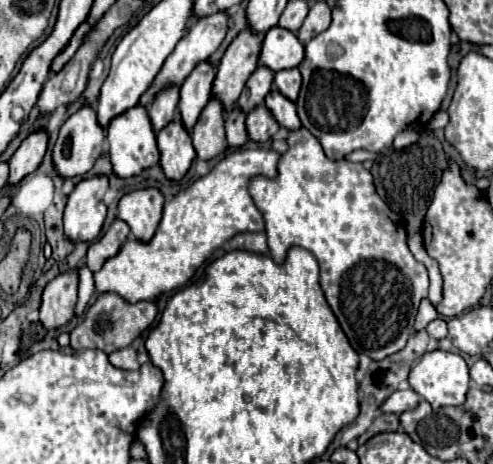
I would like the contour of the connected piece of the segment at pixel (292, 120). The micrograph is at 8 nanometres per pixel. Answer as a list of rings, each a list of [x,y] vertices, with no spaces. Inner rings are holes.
[[[272,89],[266,97],[266,107],[268,111],[276,117],[278,125],[282,125],[288,131],[300,129],[300,119],[296,115],[296,107],[290,99],[286,99],[278,89]]]

